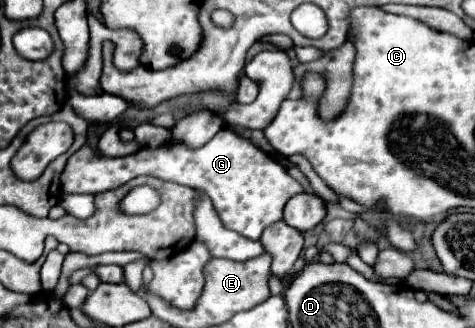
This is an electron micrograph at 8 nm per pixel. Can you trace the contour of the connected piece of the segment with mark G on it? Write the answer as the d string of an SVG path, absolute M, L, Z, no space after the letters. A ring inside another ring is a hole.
M230 127L220 129L206 145L198 149L192 149L186 143L170 141L156 149L138 149L126 157L106 157L84 145L70 155L60 181L64 193L96 195L100 191L116 189L138 175L152 175L191 188L206 189L216 212L223 215L224 225L248 239L260 239L266 227L282 219L286 201L298 193L304 193L304 187L292 175L288 175L278 161L260 151L248 139L236 135Z

